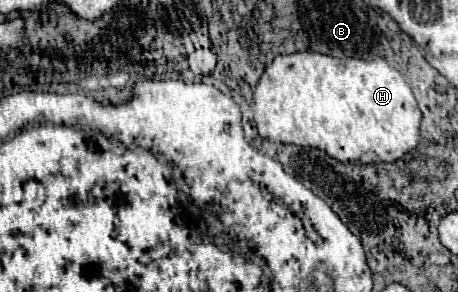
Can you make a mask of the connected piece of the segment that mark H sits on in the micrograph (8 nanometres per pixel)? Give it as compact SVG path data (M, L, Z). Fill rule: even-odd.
M296 52L276 56L264 70L254 90L254 120L258 124L258 134L266 140L318 148L344 164L378 164L396 162L416 148L420 140L422 112L406 78L382 58L366 62L360 58L332 58L316 52Z

